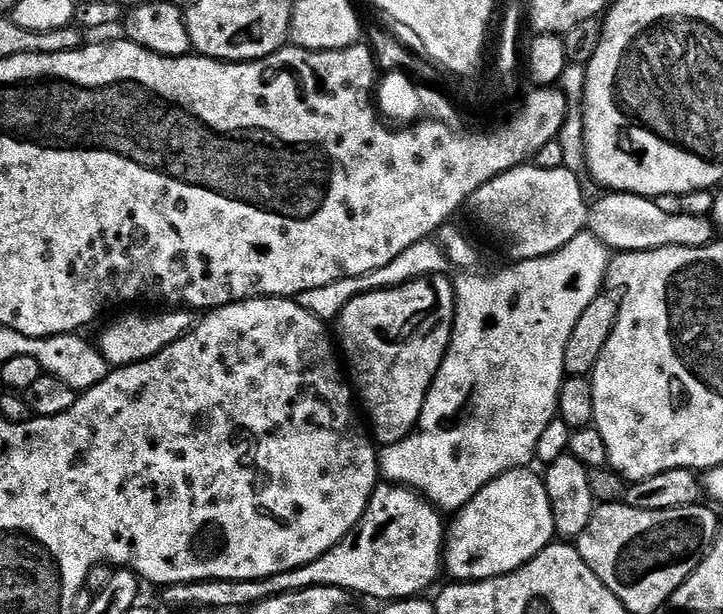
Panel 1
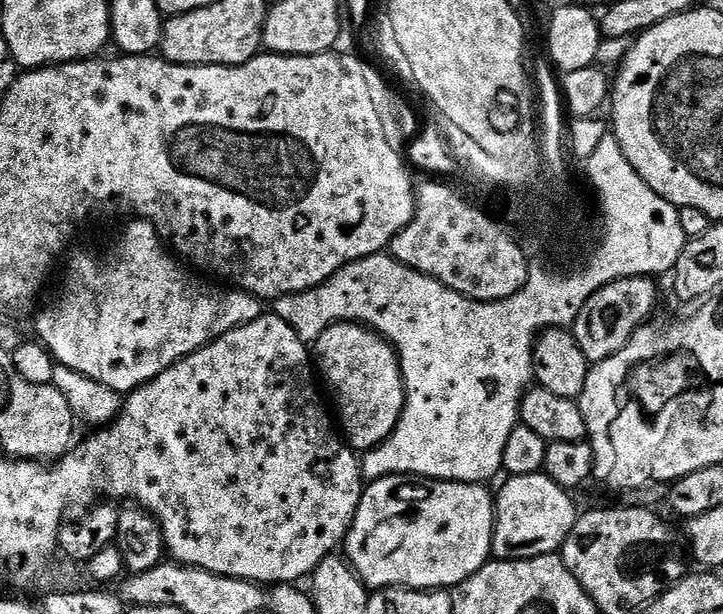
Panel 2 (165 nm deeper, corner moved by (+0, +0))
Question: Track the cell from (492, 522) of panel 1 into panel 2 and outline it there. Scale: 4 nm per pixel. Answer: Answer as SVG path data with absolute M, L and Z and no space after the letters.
M540 472L525 476L508 476L501 486L500 493L495 493L496 525L492 535L492 556L498 560L525 560L539 556L551 556L563 549L570 530L576 524L578 509L571 500L569 489L558 486L549 476Z

